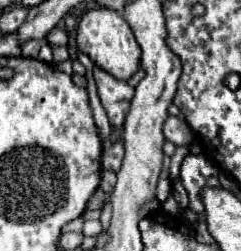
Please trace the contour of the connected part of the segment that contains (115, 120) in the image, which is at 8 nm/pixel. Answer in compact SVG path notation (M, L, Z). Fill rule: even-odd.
M93 67L93 77L97 83L97 93L99 99L109 115L111 125L121 127L125 121L125 115L129 113L131 99L133 99L133 87L127 81L119 81L113 75L105 73L99 67Z

